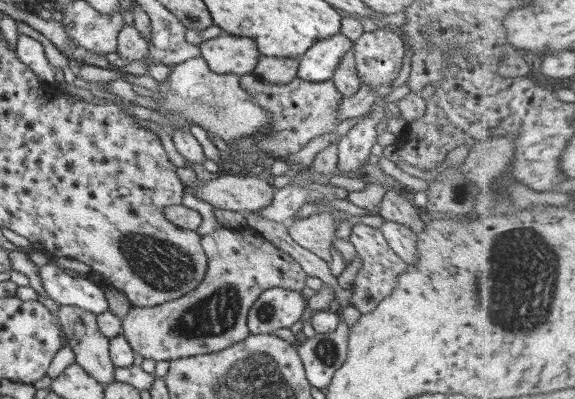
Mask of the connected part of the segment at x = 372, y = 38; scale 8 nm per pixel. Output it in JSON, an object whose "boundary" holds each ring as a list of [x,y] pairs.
{"boundary":[[[379,24],[374,31],[362,32],[352,49],[359,83],[378,88],[396,78],[406,47],[397,30]]]}

